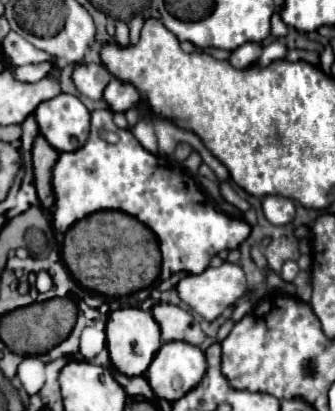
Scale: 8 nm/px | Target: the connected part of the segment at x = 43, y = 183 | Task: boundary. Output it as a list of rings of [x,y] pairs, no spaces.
[[[37,135],[33,141],[33,175],[35,175],[35,189],[41,201],[41,207],[53,207],[53,189],[51,189],[51,169],[57,161],[59,153],[45,141],[43,135]]]

